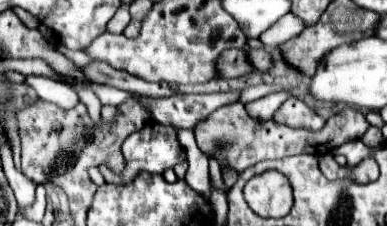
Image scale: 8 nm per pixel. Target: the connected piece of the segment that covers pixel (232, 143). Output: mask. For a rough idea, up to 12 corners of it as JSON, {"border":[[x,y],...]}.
{"border":[[245,104],[195,126],[199,150],[241,174],[263,160],[327,154],[361,138],[355,108],[321,130],[255,120]]}

